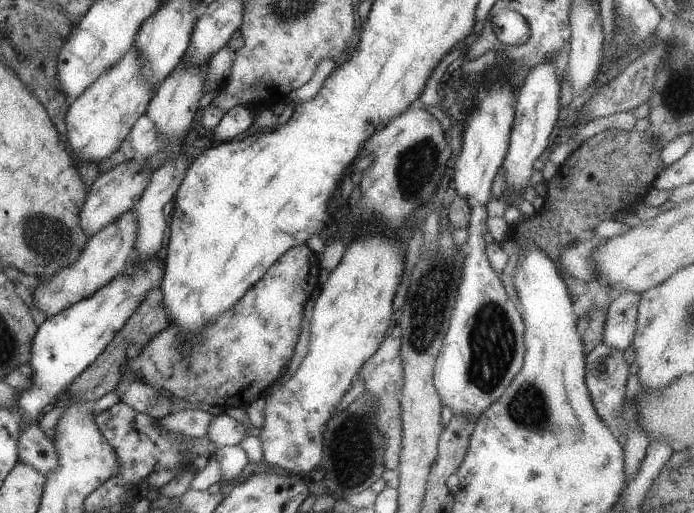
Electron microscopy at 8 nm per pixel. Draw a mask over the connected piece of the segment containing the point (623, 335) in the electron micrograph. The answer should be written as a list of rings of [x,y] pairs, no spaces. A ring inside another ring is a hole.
[[[626,290],[616,294],[615,300],[608,305],[602,342],[612,350],[625,351],[632,344],[636,334],[640,298],[640,292]]]

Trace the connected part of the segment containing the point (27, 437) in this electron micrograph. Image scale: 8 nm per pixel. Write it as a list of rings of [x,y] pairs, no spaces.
[[[24,422],[20,428],[20,440],[18,440],[18,462],[24,462],[32,466],[38,472],[44,474],[44,478],[54,474],[54,468],[58,466],[58,452],[53,437],[46,436],[44,430],[40,430],[37,422]]]

